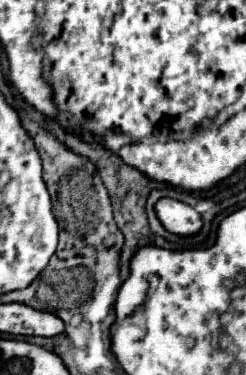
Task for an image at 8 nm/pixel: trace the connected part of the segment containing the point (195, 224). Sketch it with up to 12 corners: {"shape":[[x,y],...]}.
{"shape":[[160,199],[156,213],[166,231],[196,235],[200,213],[182,201]]}

